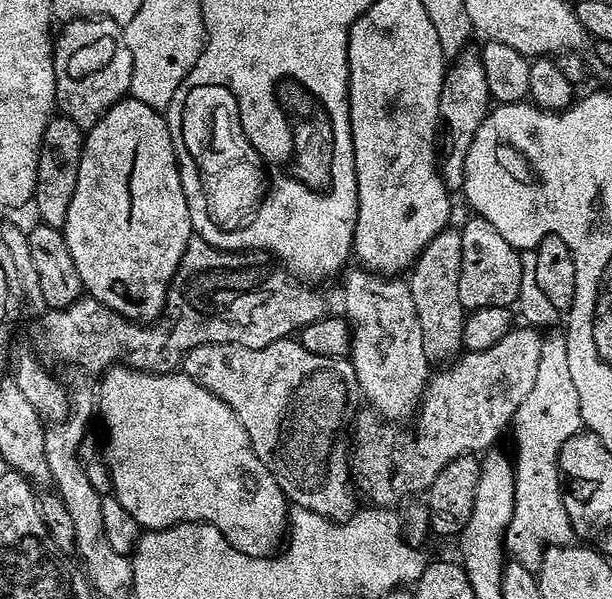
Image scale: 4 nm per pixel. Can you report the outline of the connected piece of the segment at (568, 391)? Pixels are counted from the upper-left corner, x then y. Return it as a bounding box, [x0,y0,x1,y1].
[505,326,584,573]

